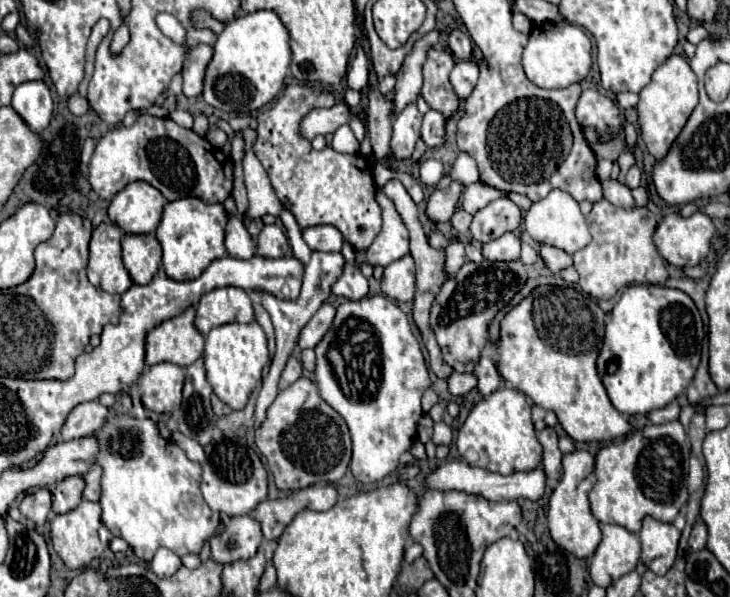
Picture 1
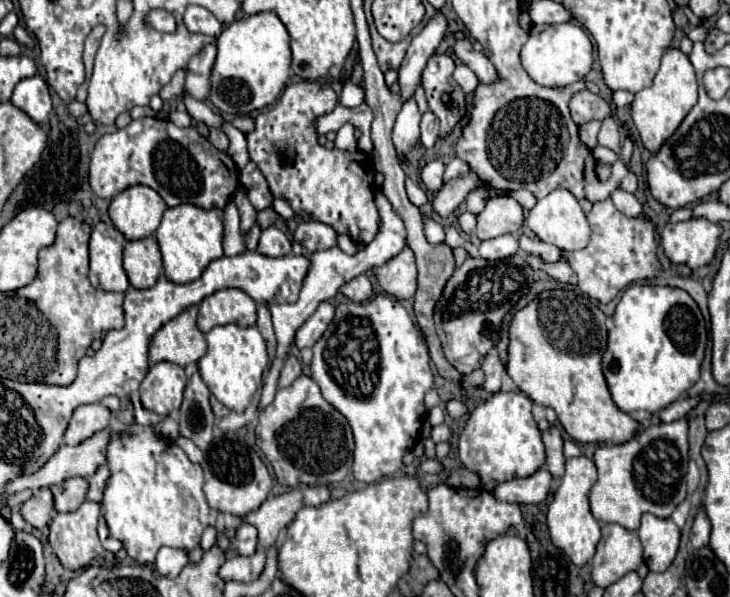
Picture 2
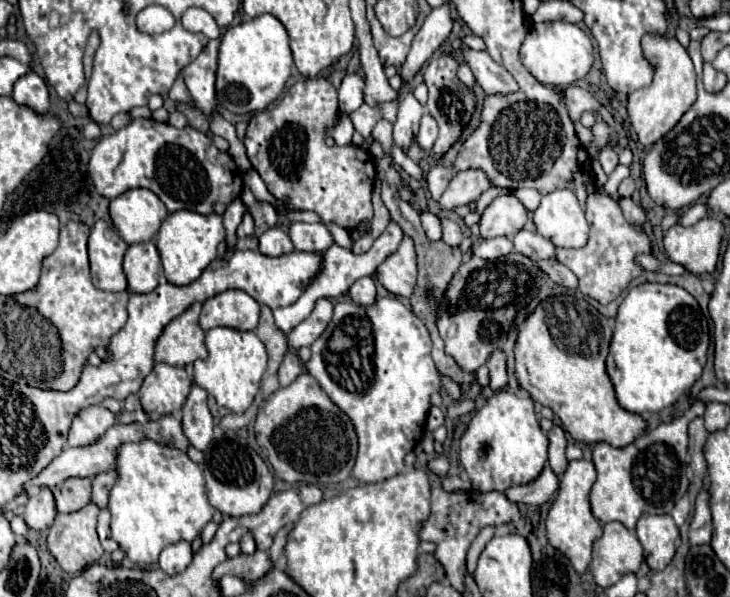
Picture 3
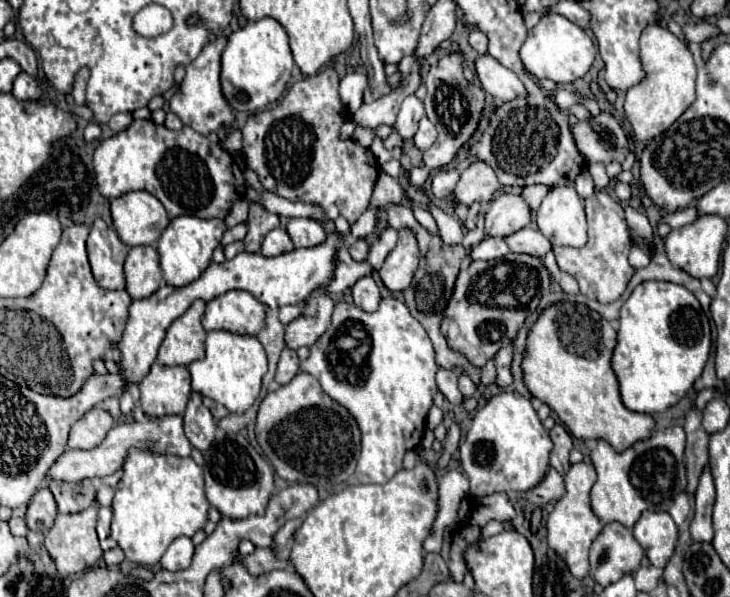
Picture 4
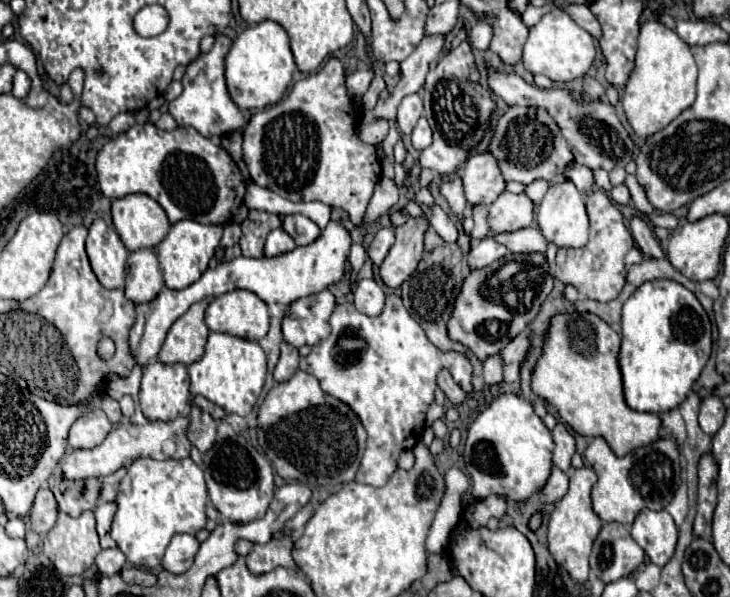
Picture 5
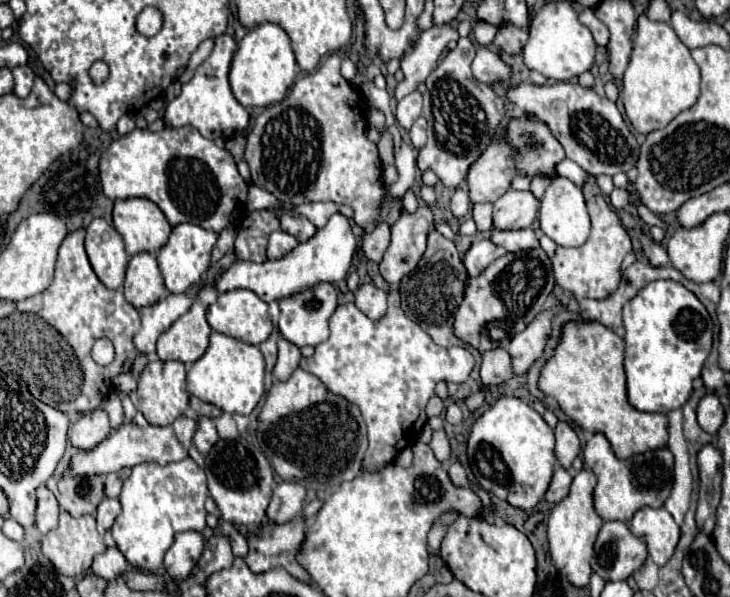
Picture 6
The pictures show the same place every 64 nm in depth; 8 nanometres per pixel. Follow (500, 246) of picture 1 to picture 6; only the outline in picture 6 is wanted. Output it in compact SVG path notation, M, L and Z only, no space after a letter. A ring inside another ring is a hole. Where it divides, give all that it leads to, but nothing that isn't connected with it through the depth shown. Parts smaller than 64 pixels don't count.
M488 238L474 242L464 256L464 266L468 270L468 276L478 276L490 262L494 262L496 258L500 258L504 254L506 254L506 250L492 244L492 240L488 240Z

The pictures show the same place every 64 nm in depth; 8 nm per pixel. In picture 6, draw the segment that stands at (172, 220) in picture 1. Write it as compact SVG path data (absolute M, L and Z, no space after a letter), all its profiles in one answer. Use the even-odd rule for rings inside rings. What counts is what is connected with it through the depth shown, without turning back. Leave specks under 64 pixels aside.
M178 224L172 228L168 242L158 250L158 266L164 276L164 284L170 292L186 292L192 284L198 284L210 266L210 254L218 240L216 232L208 232L196 224Z

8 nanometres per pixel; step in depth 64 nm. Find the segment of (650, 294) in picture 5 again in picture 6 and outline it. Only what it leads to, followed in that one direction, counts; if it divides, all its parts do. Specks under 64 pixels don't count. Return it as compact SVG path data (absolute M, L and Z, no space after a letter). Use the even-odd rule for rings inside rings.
M674 280L646 284L624 306L624 370L628 402L642 412L670 412L688 400L694 378L712 350L712 320L702 302Z

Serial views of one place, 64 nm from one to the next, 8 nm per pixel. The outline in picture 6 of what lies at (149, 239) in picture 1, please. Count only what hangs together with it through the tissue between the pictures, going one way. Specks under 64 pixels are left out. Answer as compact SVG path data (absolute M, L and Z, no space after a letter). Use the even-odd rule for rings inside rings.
M140 252L130 256L126 270L124 296L134 308L144 308L166 296L164 278L160 274L156 256L150 252Z

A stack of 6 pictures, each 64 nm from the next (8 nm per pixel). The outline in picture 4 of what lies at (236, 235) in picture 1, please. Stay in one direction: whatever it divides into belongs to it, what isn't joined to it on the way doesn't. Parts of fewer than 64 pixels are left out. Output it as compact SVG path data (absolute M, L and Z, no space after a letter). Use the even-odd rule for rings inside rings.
M240 198L240 200L236 200L236 204L232 206L232 210L230 210L228 216L224 218L224 222L226 222L228 228L232 228L232 226L244 222L246 218L248 218L248 204Z

